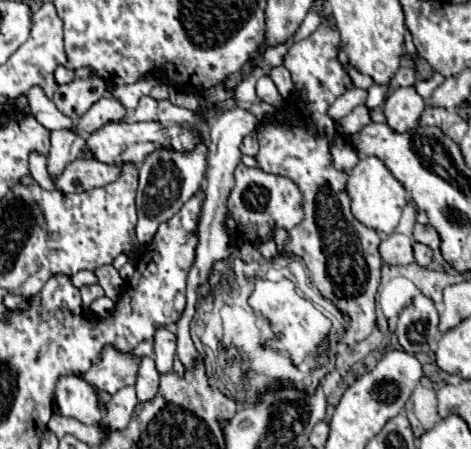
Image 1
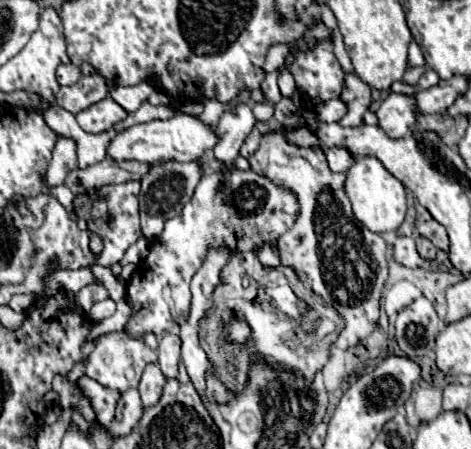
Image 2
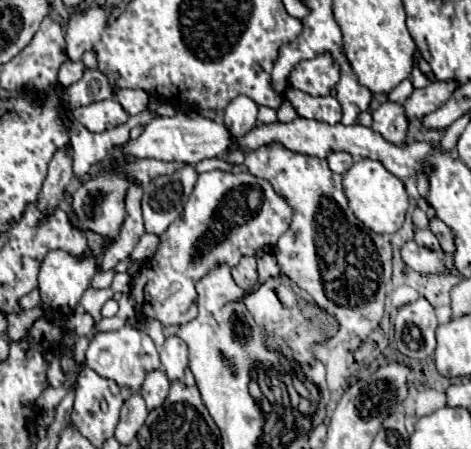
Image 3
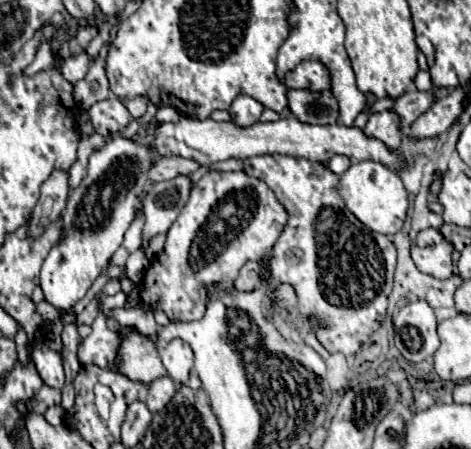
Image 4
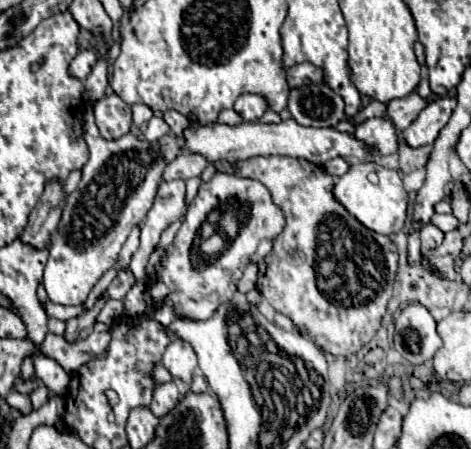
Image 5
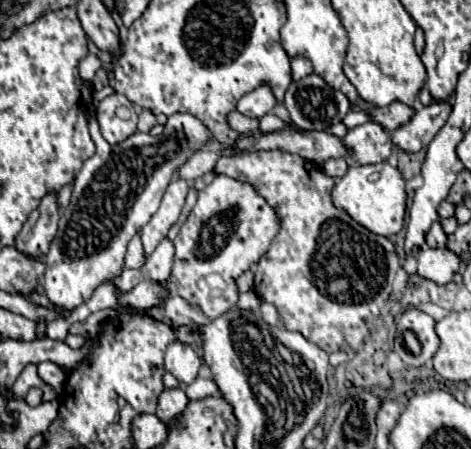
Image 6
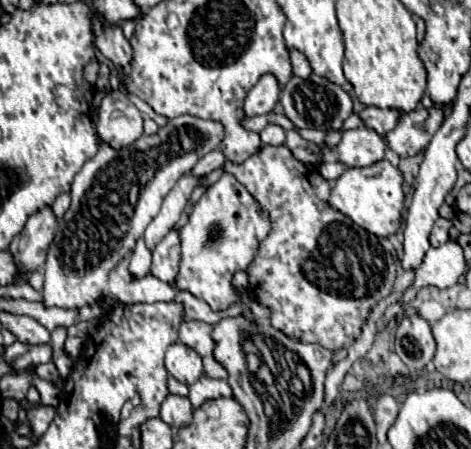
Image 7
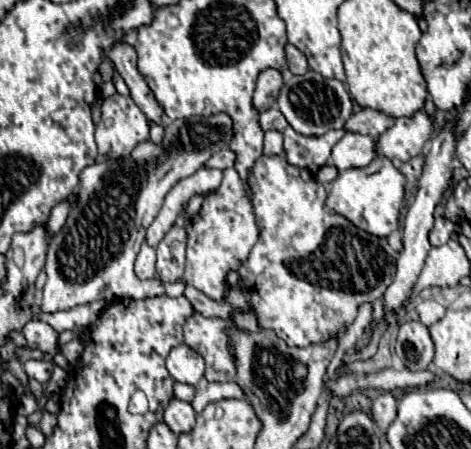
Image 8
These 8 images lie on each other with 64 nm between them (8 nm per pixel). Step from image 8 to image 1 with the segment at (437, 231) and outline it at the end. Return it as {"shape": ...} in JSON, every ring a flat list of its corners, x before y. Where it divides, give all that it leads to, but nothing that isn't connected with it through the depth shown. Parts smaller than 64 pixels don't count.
{"shape":[[414,244,414,260,416,260,416,264,420,264,420,266,428,266,430,262,432,262,432,250,428,248,428,246,424,246,424,244]]}

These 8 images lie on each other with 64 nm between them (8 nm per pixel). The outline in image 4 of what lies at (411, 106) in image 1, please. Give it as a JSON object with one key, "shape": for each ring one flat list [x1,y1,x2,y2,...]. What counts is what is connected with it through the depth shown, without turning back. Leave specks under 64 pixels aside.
{"shape":[[384,110,384,112,370,114,370,120,368,120,364,132,368,132,368,136,374,136,374,138,382,140,392,150,400,148,400,142,402,142,400,118,394,110]]}

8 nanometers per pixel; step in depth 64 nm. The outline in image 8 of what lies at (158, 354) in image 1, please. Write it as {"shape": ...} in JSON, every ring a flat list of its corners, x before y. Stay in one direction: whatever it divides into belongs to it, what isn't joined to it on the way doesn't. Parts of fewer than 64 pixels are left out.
{"shape":[[186,344,174,346,166,358,166,368,176,382,196,386,204,376,204,360]]}

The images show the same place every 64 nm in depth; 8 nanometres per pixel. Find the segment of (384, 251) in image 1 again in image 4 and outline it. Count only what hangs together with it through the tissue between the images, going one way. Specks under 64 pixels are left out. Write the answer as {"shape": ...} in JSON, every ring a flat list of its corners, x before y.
{"shape":[[446,240,438,246,428,246,428,248,412,246,410,256,416,268,424,274,430,274,434,278,452,276,452,246]]}

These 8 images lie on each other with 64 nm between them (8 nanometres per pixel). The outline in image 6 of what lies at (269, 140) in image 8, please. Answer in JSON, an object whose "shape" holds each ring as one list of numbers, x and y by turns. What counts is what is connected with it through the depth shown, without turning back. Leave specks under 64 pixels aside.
{"shape":[[264,114,260,118,260,128,264,128,264,132,272,132,272,128,284,128,284,122,274,114]]}

